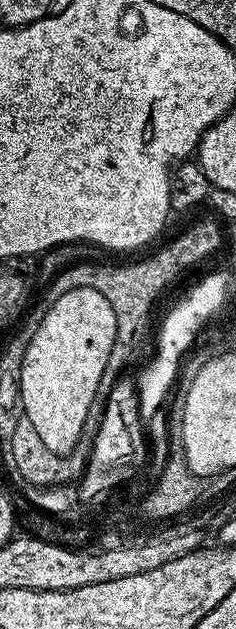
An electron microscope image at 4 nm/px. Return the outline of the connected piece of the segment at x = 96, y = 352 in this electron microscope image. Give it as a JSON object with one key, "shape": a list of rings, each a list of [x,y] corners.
{"shape":[[[69,287],[65,289],[65,292],[62,295],[58,294],[56,298],[53,300],[53,304],[49,306],[47,309],[47,313],[43,317],[43,321],[39,325],[39,329],[35,333],[35,337],[31,337],[31,341],[27,345],[27,353],[23,357],[23,365],[21,366],[21,400],[23,401],[23,409],[25,410],[24,416],[29,418],[31,423],[35,425],[35,430],[39,433],[39,438],[43,441],[43,444],[47,445],[47,449],[53,451],[57,455],[67,455],[69,451],[75,446],[78,437],[80,436],[81,426],[84,423],[84,419],[87,417],[88,410],[91,409],[91,403],[93,399],[96,397],[97,391],[100,389],[100,385],[102,380],[106,378],[107,373],[105,373],[105,366],[108,365],[109,359],[111,363],[111,356],[114,354],[115,348],[117,345],[117,322],[115,321],[115,309],[111,309],[111,301],[107,301],[107,297],[103,297],[103,293],[99,293],[99,289],[91,289],[91,288],[75,288]]]}

